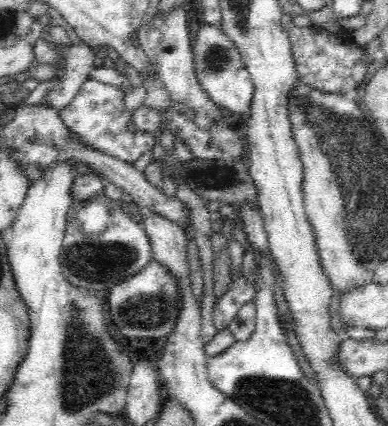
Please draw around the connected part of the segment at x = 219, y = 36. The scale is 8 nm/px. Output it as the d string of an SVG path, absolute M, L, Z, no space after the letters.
M200 25L196 38L191 46L193 62L198 83L206 92L210 101L222 111L243 115L250 115L250 103L254 99L254 84L242 62L242 56L234 42L222 31L220 25Z

